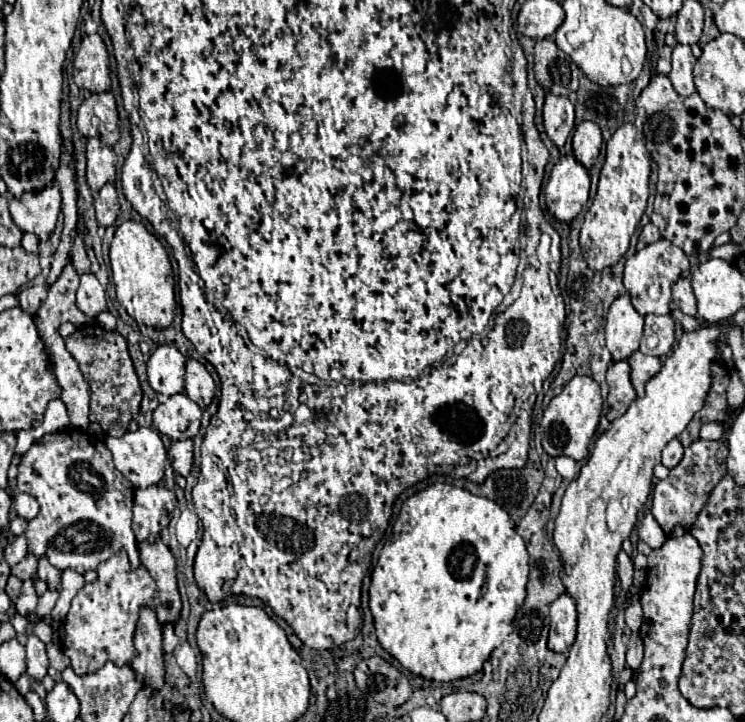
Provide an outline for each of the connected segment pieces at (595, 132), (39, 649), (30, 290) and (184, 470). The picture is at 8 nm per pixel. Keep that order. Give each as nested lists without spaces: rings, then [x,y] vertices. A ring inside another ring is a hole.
[[[583,121],[577,125],[572,137],[572,153],[577,157],[577,161],[581,161],[589,169],[599,157],[601,143],[603,137],[599,125],[593,125],[593,121]]]
[[[31,633],[27,637],[25,647],[27,647],[27,675],[31,679],[41,681],[47,675],[47,667],[49,667],[47,653],[45,653],[45,643],[35,633]]]
[[[43,283],[43,285],[33,285],[33,287],[27,287],[27,289],[19,291],[17,293],[19,307],[25,309],[25,313],[29,313],[29,315],[37,313],[41,301],[47,297],[47,289],[49,289],[49,285]]]
[[[191,439],[175,441],[169,449],[169,459],[171,459],[173,471],[177,475],[187,477],[191,471],[191,463],[193,463],[193,441]]]

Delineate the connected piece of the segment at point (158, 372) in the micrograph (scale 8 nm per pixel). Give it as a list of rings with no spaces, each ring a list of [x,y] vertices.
[[[159,345],[147,363],[147,377],[155,393],[175,395],[183,391],[185,357],[175,345]]]

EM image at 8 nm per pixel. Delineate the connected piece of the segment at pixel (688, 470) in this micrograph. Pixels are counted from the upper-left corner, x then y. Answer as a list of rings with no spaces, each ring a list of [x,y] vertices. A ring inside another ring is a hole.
[[[703,439],[693,441],[693,445],[685,449],[685,455],[679,461],[679,465],[671,469],[669,477],[655,485],[651,513],[667,537],[679,537],[691,529],[699,511],[707,503],[709,493],[725,475],[727,469],[725,459],[727,459],[727,447],[721,441],[703,441]]]

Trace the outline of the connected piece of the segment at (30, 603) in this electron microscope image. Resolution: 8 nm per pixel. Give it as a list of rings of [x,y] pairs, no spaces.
[[[32,579],[23,581],[23,585],[16,600],[17,613],[26,618],[27,615],[36,609],[38,596]]]

